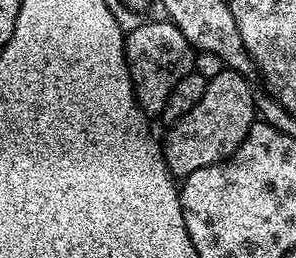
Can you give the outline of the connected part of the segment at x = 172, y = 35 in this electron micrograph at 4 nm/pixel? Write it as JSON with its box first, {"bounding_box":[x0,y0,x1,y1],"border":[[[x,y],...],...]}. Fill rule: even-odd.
{"bounding_box":[123,18,197,118],"border":[[[160,18],[160,20],[151,20],[148,24],[147,21],[140,22],[132,32],[126,33],[123,42],[123,56],[127,59],[127,72],[131,76],[135,100],[148,117],[154,118],[162,113],[165,102],[169,102],[169,94],[173,94],[173,86],[177,86],[177,82],[181,82],[181,78],[188,76],[196,67],[197,52],[185,38],[185,34],[177,30],[175,24],[166,18]]]}

